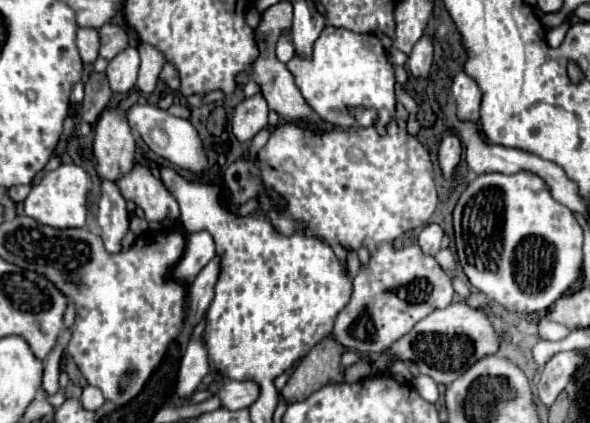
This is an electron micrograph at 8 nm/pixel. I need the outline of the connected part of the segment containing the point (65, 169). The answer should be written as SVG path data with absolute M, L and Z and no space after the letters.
M62 163L58 169L46 173L38 185L32 187L30 195L24 201L24 213L42 225L56 227L56 229L70 229L70 227L84 227L86 223L86 201L88 191L92 189L90 175L74 163Z

